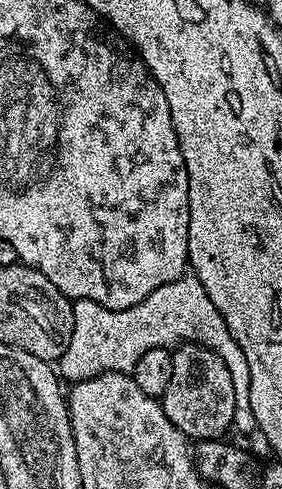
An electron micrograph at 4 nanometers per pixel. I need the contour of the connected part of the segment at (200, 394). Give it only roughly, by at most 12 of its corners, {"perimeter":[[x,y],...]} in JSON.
{"perimeter":[[200,344],[171,352],[161,403],[192,441],[235,423],[229,366]]}

